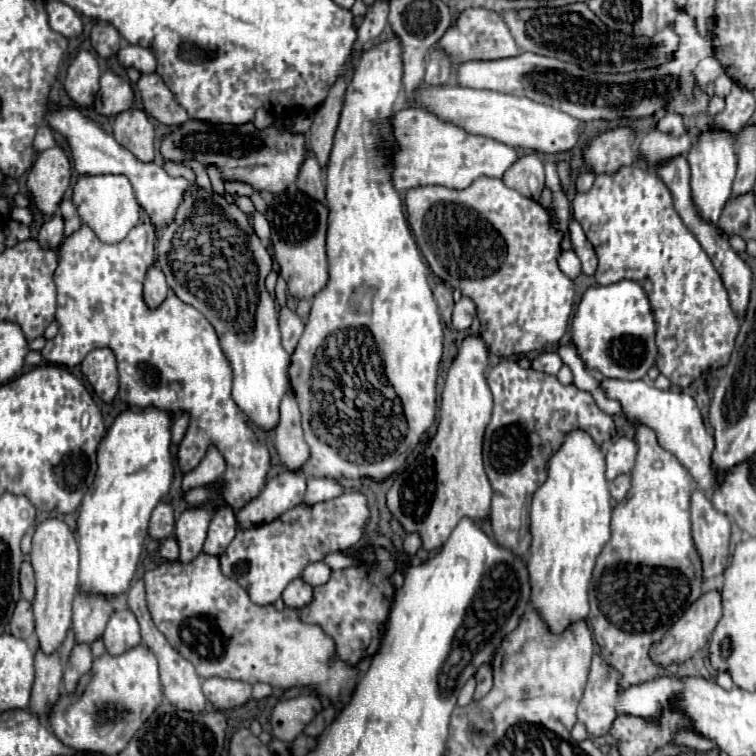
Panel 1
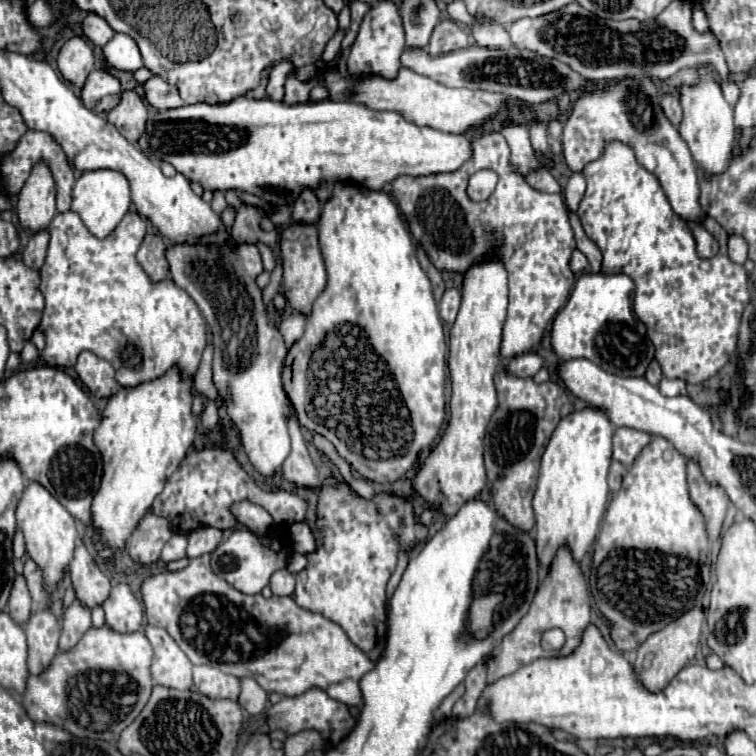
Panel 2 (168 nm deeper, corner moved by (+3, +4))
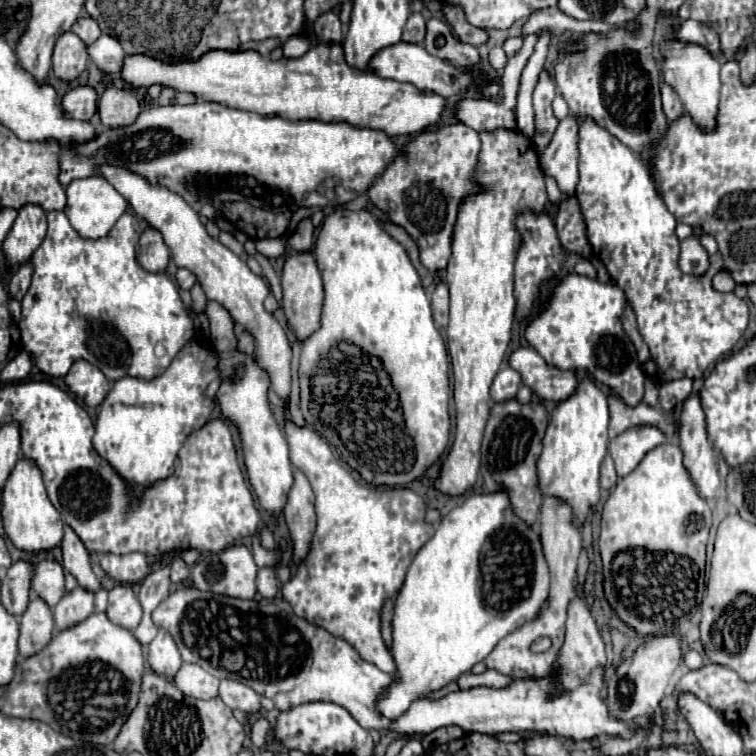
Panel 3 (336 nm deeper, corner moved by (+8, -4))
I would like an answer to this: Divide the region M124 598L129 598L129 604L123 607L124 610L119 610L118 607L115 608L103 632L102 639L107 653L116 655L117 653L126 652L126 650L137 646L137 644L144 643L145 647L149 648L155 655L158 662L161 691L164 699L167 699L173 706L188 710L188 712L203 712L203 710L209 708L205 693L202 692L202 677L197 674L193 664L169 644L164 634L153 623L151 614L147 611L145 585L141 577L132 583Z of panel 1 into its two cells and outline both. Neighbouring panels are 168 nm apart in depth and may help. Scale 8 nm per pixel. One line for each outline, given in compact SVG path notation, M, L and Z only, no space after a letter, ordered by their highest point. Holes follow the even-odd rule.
M141 577L132 583L130 590L127 591L124 598L129 598L129 604L126 604L126 608L130 609L137 618L142 643L155 655L158 662L161 691L164 699L167 699L173 706L188 710L188 712L203 712L203 710L209 708L205 693L202 692L202 677L197 674L197 670L193 667L193 664L185 659L184 656L181 656L181 654L169 644L164 634L160 632L157 626L155 626L155 623L153 623L151 614L147 611L145 585Z
M117 607L111 613L102 637L107 653L114 655L142 643L140 626L135 614L130 609L123 608L124 610L119 610Z

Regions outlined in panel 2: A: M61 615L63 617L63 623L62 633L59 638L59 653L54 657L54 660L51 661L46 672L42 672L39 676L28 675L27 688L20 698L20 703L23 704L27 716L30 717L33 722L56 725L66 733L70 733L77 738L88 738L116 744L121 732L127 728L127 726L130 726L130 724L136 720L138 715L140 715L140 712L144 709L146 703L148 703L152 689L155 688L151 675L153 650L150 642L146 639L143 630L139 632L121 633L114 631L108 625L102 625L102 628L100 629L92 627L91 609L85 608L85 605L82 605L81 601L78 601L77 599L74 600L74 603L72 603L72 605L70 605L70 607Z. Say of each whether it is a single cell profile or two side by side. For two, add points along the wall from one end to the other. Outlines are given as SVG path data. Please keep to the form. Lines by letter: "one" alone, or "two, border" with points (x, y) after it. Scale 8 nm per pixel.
A: two, border (91, 626), (73, 647), (59, 652)

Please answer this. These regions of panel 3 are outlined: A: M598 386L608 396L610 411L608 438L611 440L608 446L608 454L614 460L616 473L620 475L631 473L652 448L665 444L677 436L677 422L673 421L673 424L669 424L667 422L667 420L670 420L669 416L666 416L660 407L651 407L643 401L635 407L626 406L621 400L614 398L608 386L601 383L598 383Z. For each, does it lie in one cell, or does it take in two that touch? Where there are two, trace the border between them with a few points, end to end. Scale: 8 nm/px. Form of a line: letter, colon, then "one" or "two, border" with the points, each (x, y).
A: two, border (672, 438), (655, 425), (645, 424), (631, 427), (611, 440)

